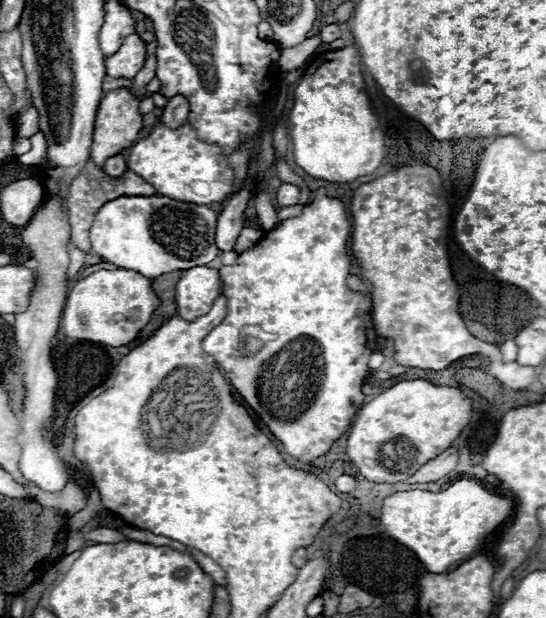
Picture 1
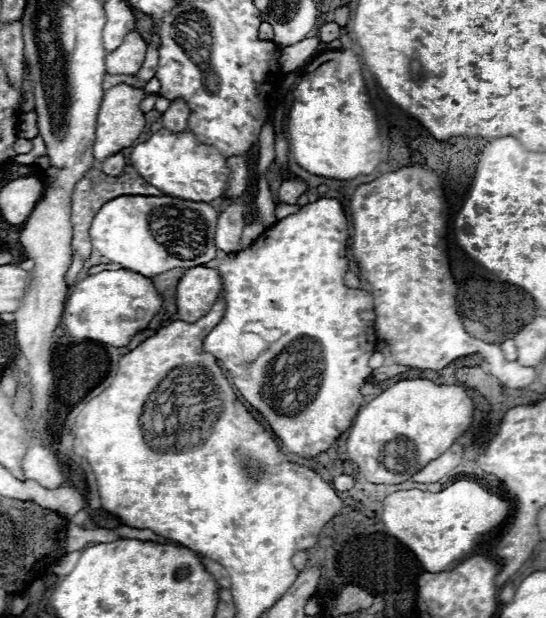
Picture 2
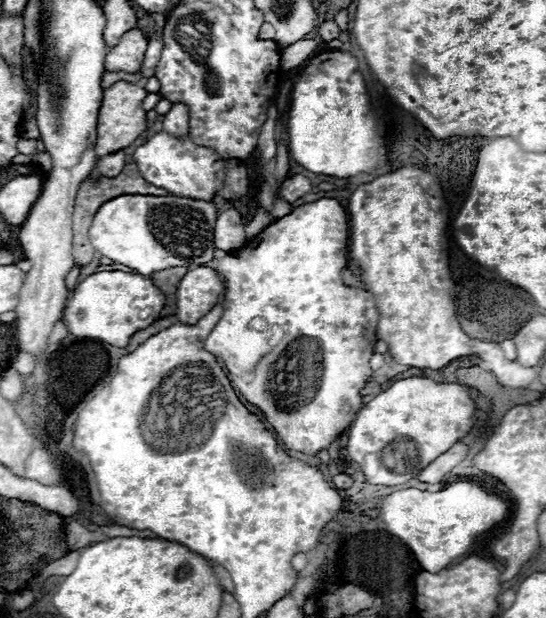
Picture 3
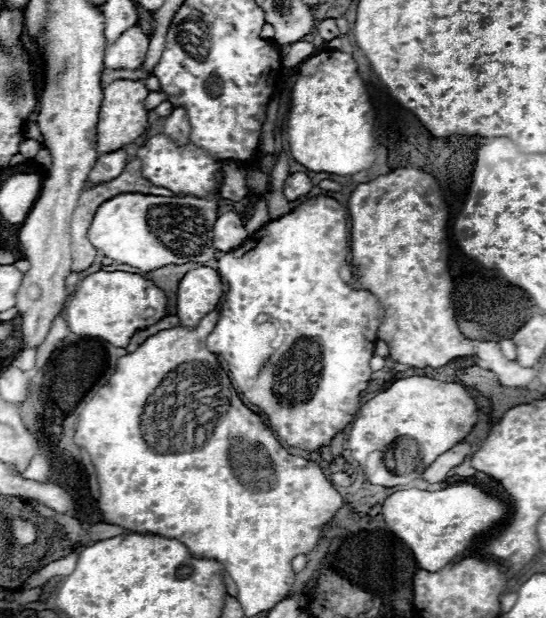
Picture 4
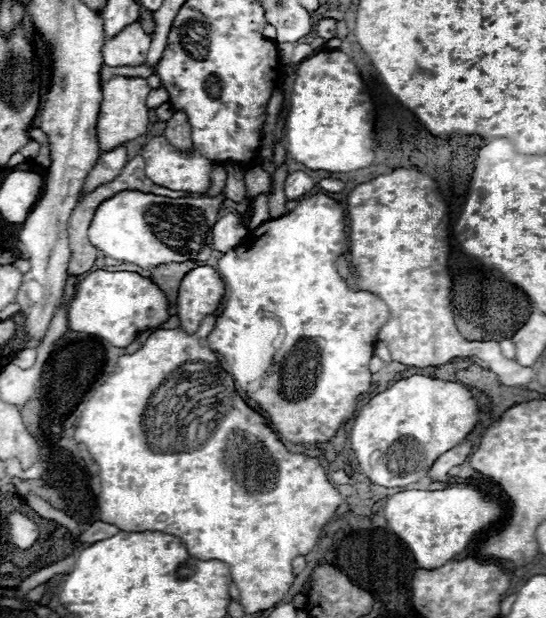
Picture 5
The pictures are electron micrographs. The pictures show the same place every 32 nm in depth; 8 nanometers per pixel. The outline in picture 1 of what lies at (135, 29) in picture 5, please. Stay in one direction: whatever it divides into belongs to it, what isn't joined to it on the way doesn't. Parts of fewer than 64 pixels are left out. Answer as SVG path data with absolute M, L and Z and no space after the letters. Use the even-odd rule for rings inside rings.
M130 34L114 56L106 60L106 74L112 78L134 78L146 62L146 44L138 34Z

